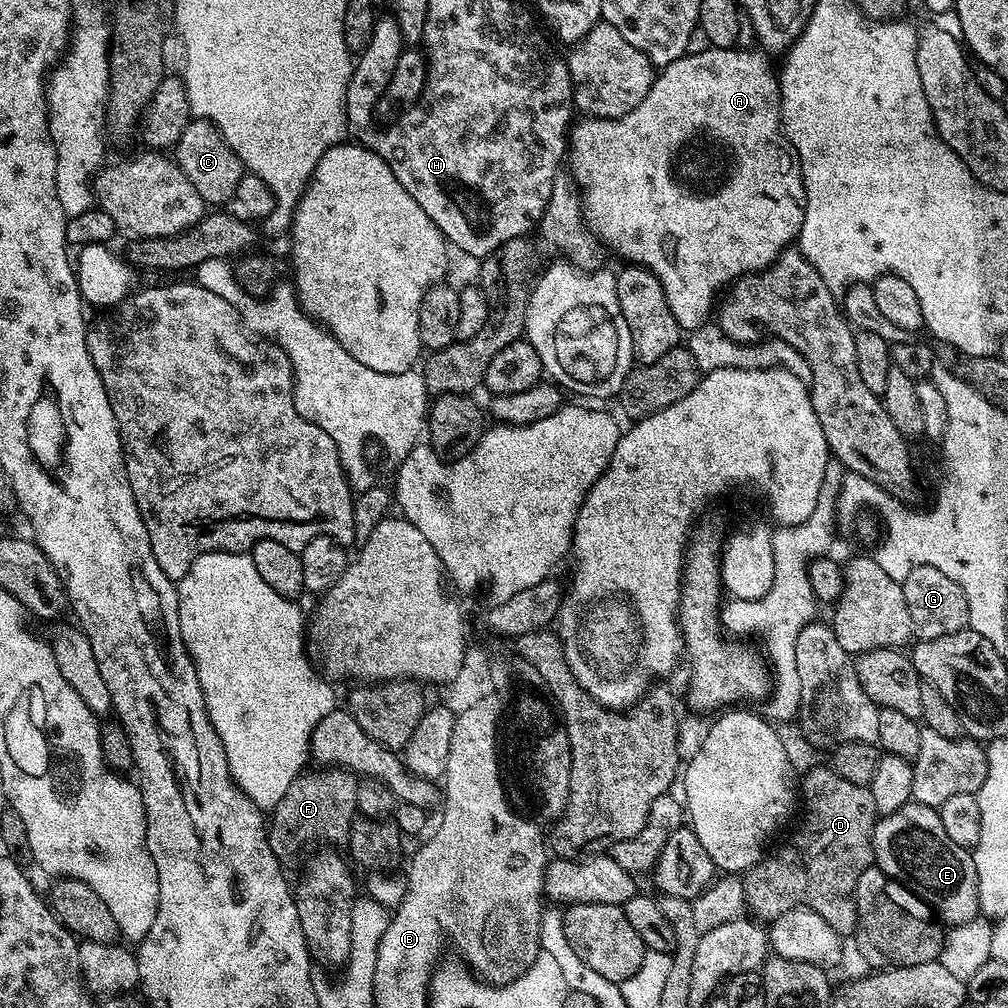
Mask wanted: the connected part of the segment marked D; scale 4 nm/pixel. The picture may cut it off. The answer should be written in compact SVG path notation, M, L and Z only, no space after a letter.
M826 766L812 768L805 774L804 781L798 784L798 796L802 806L804 802L804 817L796 833L773 856L765 855L743 873L743 903L753 917L764 922L777 920L791 908L812 908L832 924L835 932L855 933L856 905L852 891L860 873L874 860L872 830L878 813L872 804L871 791L848 782L832 766Z

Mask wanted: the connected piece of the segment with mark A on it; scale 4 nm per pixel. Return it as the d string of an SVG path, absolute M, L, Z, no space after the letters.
M708 50L708 53L705 56L691 56L691 54L685 54L679 56L673 64L665 64L663 65L662 71L664 73L657 75L655 79L652 81L652 85L650 86L650 90L648 91L648 96L642 98L640 104L636 104L632 109L625 112L623 115L617 116L615 118L584 118L581 119L581 124L577 126L576 129L571 129L570 139L566 144L566 164L569 164L572 167L572 172L574 175L580 179L580 188L584 191L584 196L582 195L583 203L586 205L586 220L588 216L588 220L592 223L592 232L591 235L595 237L597 241L605 242L604 240L608 240L607 247L609 249L616 248L616 252L620 256L625 256L625 261L631 262L633 265L647 268L649 272L652 272L653 275L657 277L660 283L660 288L664 292L664 298L668 303L668 309L672 311L672 316L676 320L677 325L681 329L688 328L687 330L695 330L700 327L709 319L710 314L708 311L713 311L714 301L717 299L716 291L719 290L723 284L725 286L731 285L733 282L740 279L742 276L749 275L753 272L760 272L762 269L768 267L768 265L774 263L776 261L777 256L780 255L781 252L785 251L789 247L788 244L797 239L800 235L800 223L804 220L804 209L802 207L801 201L799 199L796 200L792 197L792 187L797 187L798 184L798 172L794 167L794 153L786 143L786 137L782 131L782 125L778 119L778 76L775 71L768 72L768 60L764 56L759 56L756 52L738 52L739 50L727 50L727 51L719 51L719 50Z

